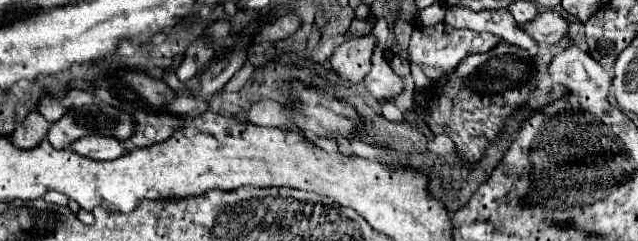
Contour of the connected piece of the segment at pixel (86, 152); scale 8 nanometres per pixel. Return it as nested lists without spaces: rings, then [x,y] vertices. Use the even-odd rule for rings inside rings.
[[[90,136],[90,138],[78,138],[70,144],[70,150],[74,150],[80,156],[92,158],[92,160],[116,160],[126,150],[118,144],[114,138],[106,136]]]

